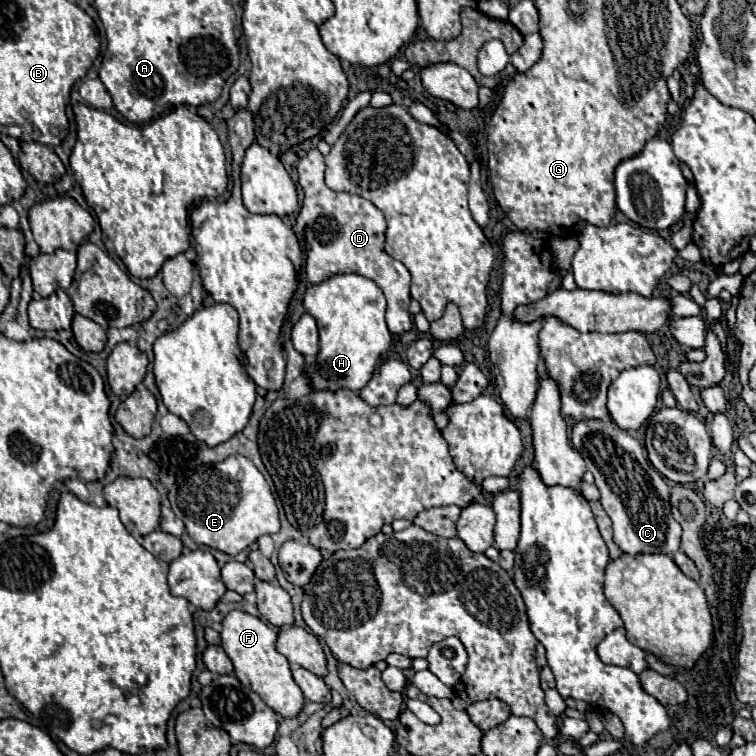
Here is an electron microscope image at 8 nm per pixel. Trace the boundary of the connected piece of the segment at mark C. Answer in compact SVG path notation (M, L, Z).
M580 420L572 430L572 444L584 456L586 468L594 474L596 486L600 490L600 502L612 520L614 542L624 554L674 554L680 550L680 524L670 514L670 486L662 474L652 466L646 456L646 448L632 438L628 432L620 430L612 420Z

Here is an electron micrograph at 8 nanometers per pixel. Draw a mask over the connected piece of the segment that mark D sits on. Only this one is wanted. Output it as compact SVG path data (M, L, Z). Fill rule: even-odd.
M312 148L298 162L300 186L304 190L304 202L296 218L296 230L304 236L306 242L306 278L310 284L322 282L334 274L356 272L366 278L372 278L388 300L386 324L392 334L404 334L412 330L410 306L410 272L408 268L390 258L384 252L384 232L386 218L370 200L360 198L348 192L334 192L324 182L324 156L318 148Z

